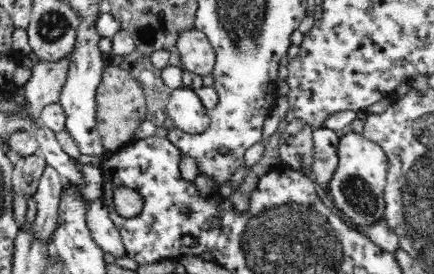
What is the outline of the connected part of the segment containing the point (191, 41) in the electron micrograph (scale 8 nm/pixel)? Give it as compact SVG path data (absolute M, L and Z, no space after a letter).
M184 29L176 39L182 68L199 75L208 76L214 69L214 48L206 34L199 29Z

